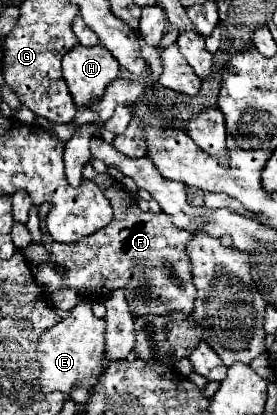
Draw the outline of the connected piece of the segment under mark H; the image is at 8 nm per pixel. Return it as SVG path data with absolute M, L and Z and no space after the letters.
M76 45L62 59L62 73L78 105L90 105L100 99L106 85L118 79L118 61L102 45Z

